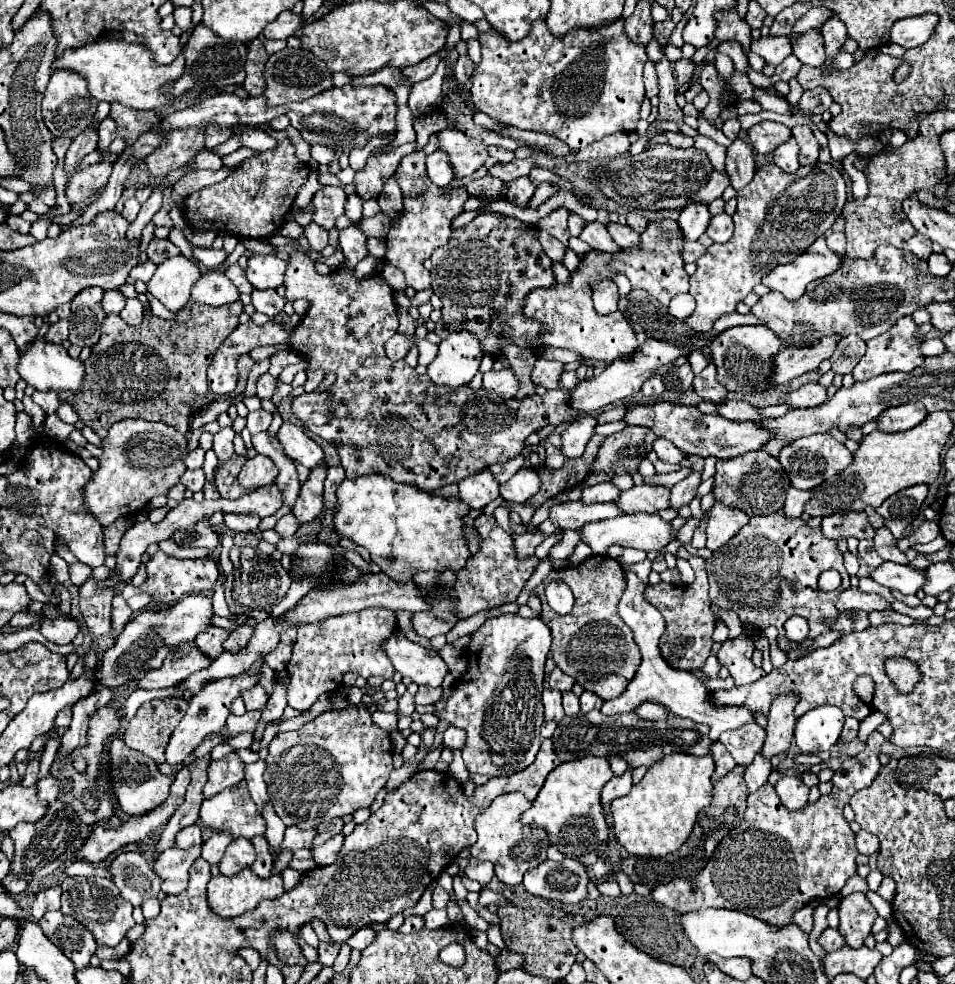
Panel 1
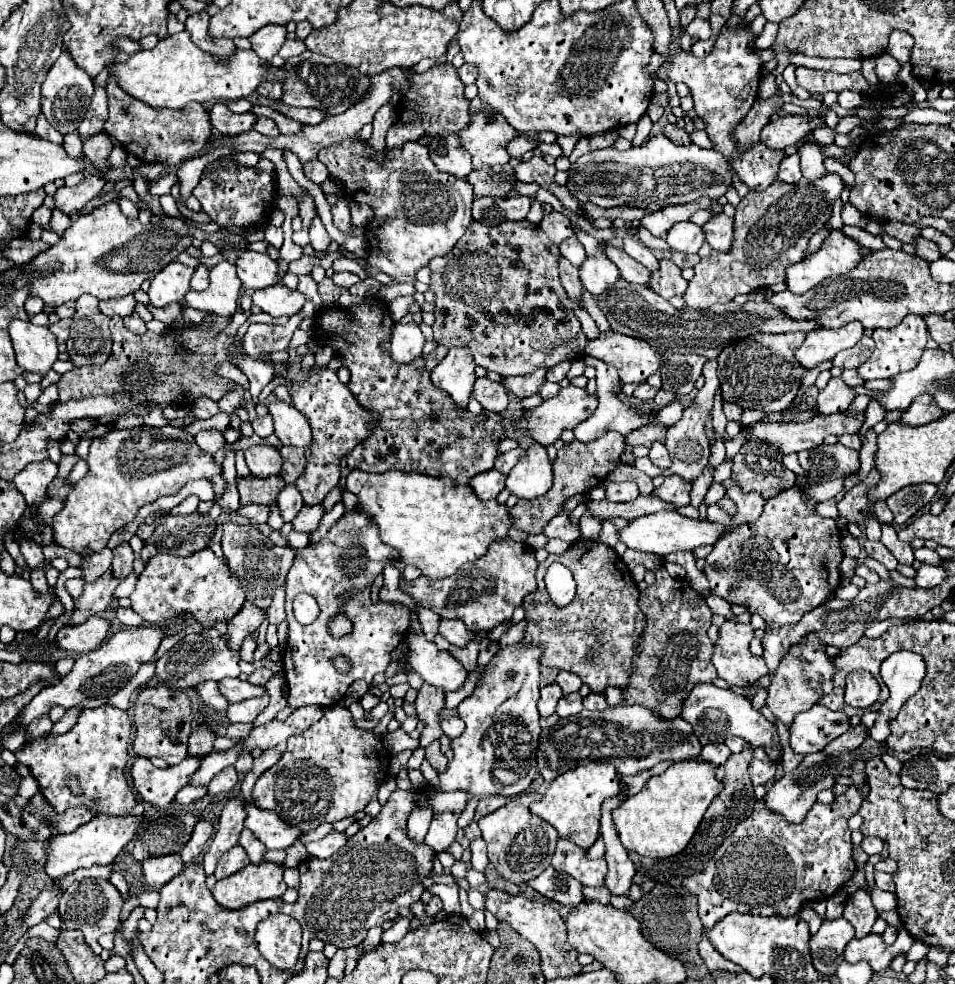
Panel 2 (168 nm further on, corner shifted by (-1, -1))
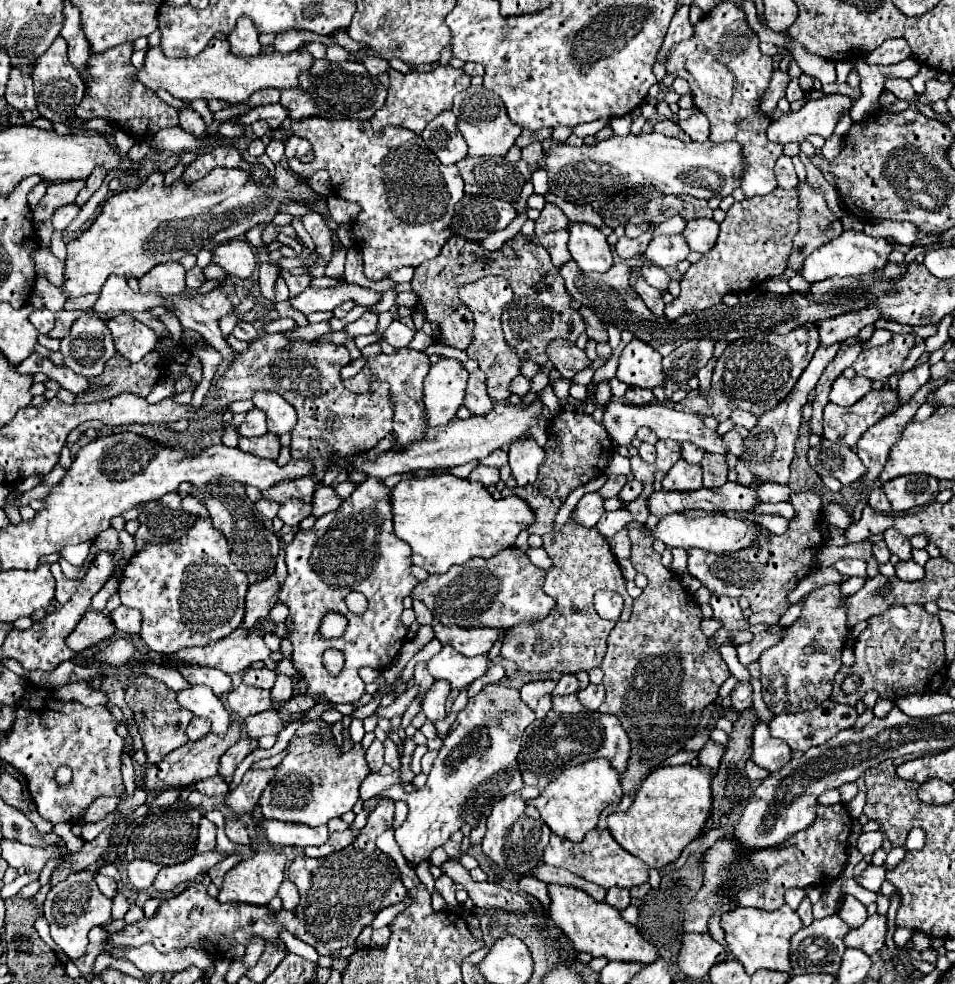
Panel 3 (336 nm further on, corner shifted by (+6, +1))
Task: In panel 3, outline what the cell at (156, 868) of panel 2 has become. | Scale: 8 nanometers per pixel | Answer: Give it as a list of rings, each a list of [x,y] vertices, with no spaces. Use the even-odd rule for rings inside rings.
[[[135,859],[129,863],[127,867],[127,875],[133,887],[137,889],[147,889],[153,885],[157,873],[159,873],[161,865],[155,865],[153,861],[145,861],[145,859]]]

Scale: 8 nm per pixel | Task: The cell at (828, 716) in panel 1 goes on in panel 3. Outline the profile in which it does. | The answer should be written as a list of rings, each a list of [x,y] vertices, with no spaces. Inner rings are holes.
[[[823,701],[817,709],[813,711],[799,711],[799,713],[783,713],[775,715],[773,721],[769,723],[769,731],[773,737],[783,739],[793,751],[807,751],[811,747],[823,745],[829,741],[833,735],[837,735],[843,729],[849,729],[857,719],[857,711],[851,705],[835,703],[835,701]]]

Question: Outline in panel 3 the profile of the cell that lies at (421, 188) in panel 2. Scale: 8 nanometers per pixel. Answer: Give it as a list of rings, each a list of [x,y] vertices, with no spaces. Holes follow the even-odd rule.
[[[307,117],[291,123],[291,131],[297,137],[307,139],[313,145],[313,161],[302,163],[298,158],[289,160],[290,168],[299,175],[311,177],[317,169],[329,171],[333,193],[345,201],[355,201],[361,207],[353,223],[353,235],[359,249],[363,249],[365,275],[371,281],[385,279],[391,271],[401,267],[419,267],[423,261],[439,255],[443,243],[451,237],[451,219],[455,205],[461,201],[463,179],[455,165],[445,167],[427,149],[423,139],[403,127],[385,127],[381,133],[373,133],[369,121],[359,119],[321,119]]]

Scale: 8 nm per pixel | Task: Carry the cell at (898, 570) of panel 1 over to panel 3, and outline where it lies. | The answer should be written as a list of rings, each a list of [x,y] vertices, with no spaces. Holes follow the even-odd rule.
[[[841,559],[833,565],[843,577],[867,577],[867,563],[859,559]]]

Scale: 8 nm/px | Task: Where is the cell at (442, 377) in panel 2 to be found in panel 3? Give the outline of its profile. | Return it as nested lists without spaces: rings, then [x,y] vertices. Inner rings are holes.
[[[443,357],[439,363],[431,365],[425,377],[425,409],[427,409],[427,425],[447,425],[451,417],[455,417],[457,409],[463,405],[465,385],[467,385],[467,369],[457,359]]]

